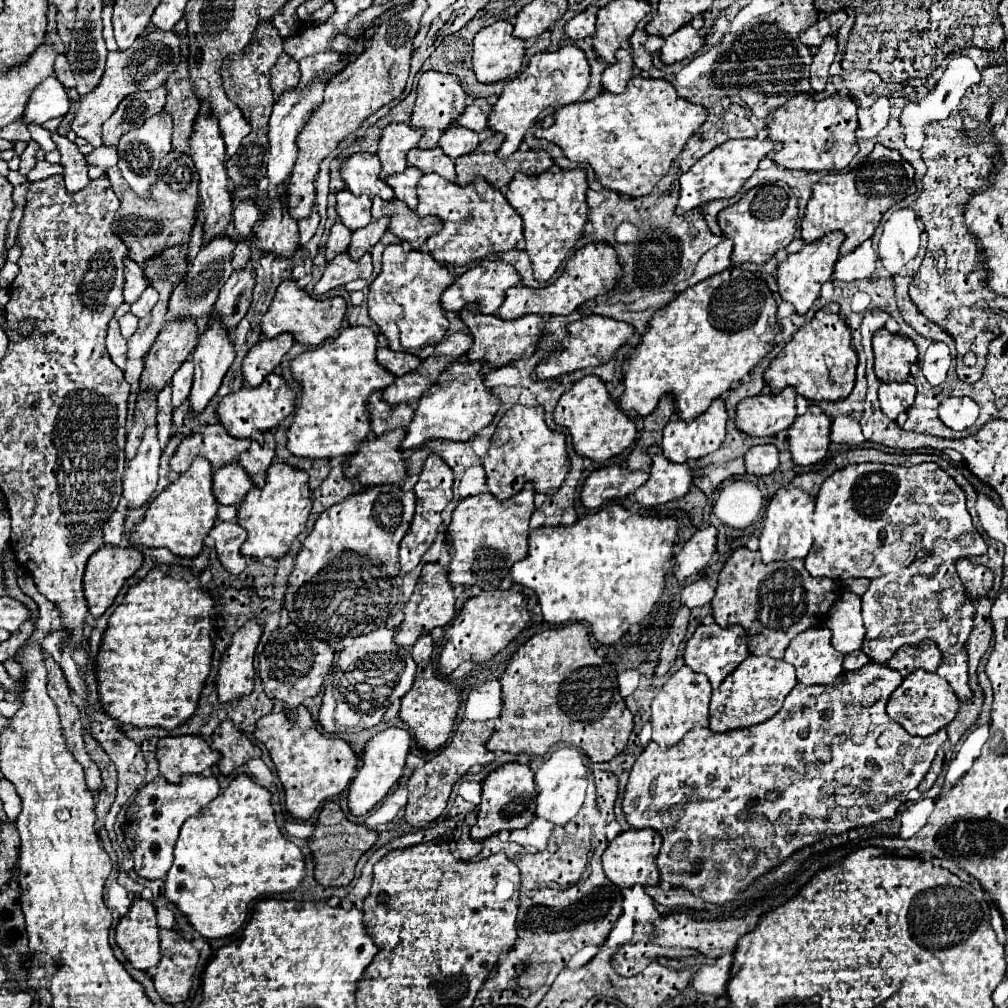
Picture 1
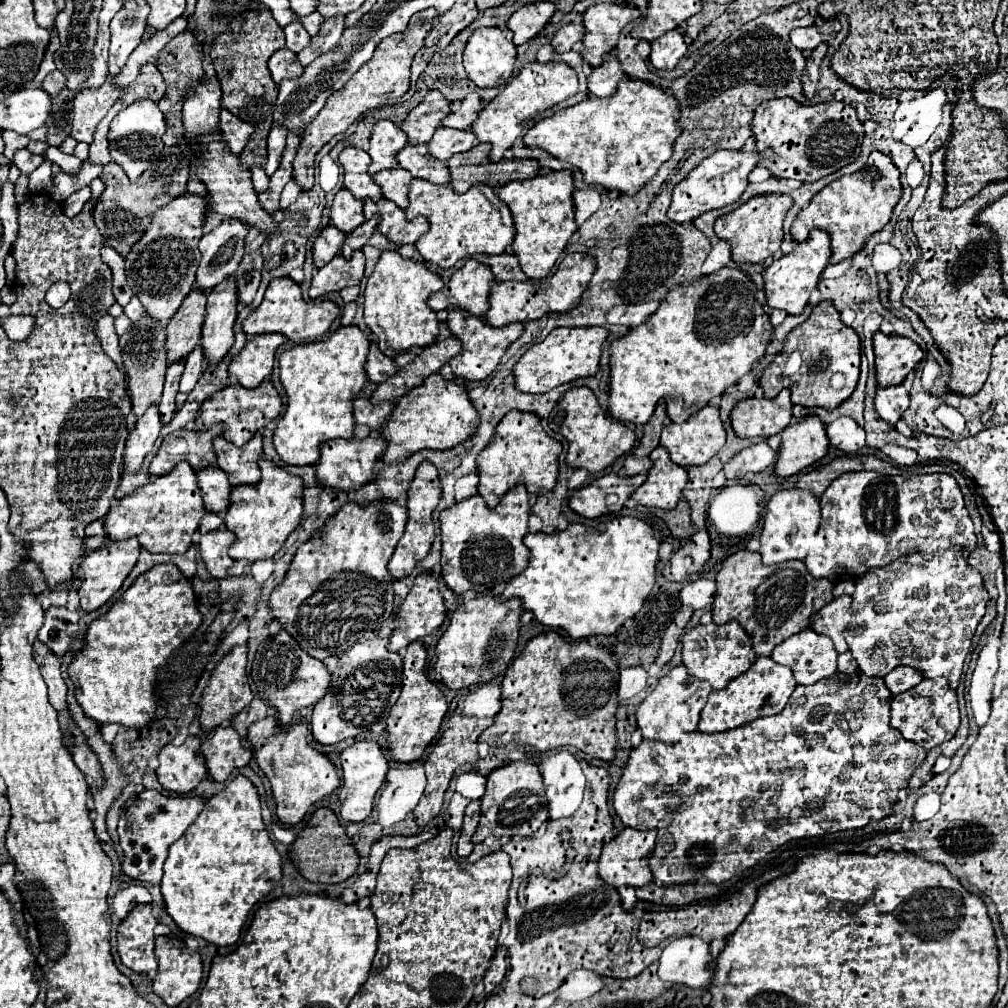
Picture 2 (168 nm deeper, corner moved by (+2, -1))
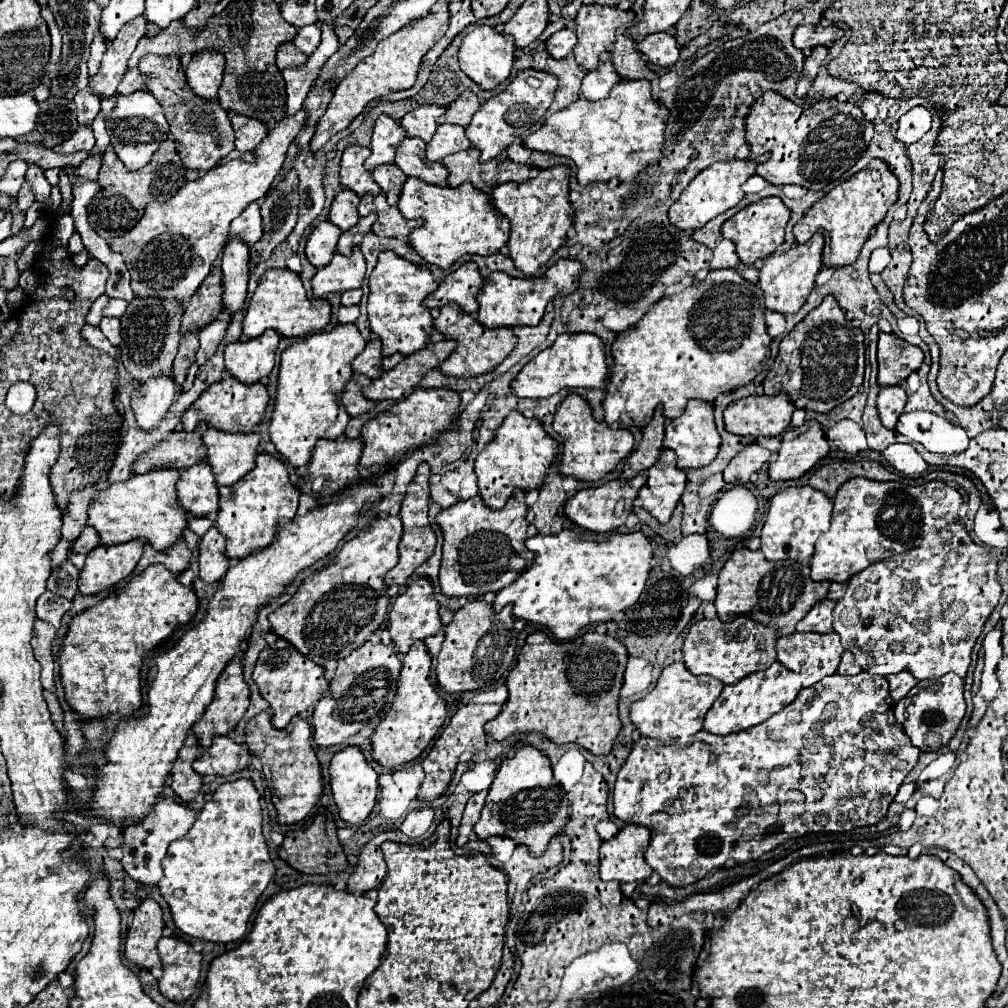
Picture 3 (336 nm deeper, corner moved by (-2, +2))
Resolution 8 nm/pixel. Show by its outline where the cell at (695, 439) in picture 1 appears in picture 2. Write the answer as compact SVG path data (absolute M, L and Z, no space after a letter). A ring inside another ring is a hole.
M706 405L704 409L700 409L696 415L692 415L688 421L684 423L668 423L662 429L662 439L660 445L668 449L670 459L680 465L680 467L690 467L690 465L704 465L710 457L714 457L718 453L718 449L724 445L726 441L726 431L722 427L720 421L720 411L718 407Z

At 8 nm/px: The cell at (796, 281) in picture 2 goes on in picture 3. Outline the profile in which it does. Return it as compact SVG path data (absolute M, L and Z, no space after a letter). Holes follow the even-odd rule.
M814 234L810 242L800 244L786 252L774 252L764 260L764 266L760 268L758 286L764 292L764 306L768 310L780 314L794 314L800 310L800 306L806 302L808 294L814 288L814 278L818 270L822 268L822 248L824 248L824 236Z

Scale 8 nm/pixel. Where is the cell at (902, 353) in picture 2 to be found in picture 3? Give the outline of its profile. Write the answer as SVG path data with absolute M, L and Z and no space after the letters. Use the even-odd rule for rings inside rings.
M880 332L878 338L878 384L892 386L908 378L910 372L918 370L924 360L924 352L900 340L896 334Z

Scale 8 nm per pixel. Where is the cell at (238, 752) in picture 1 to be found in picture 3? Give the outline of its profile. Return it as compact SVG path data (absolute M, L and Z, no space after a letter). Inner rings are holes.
M216 736L212 746L192 766L200 776L230 776L248 766L250 752L228 736Z

